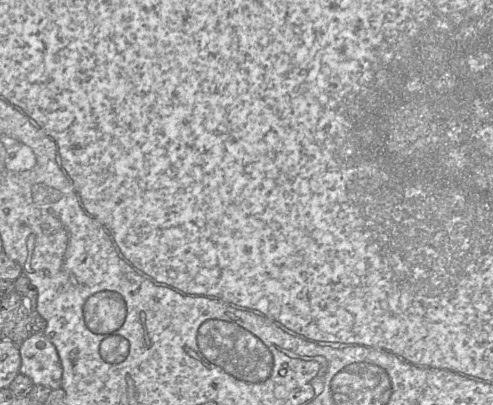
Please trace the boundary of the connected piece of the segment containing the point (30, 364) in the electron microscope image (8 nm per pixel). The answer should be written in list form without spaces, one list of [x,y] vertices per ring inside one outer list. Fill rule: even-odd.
[[[44,334],[30,335],[20,346],[20,374],[29,377],[34,385],[45,385],[50,389],[62,388],[62,365],[53,343]]]

